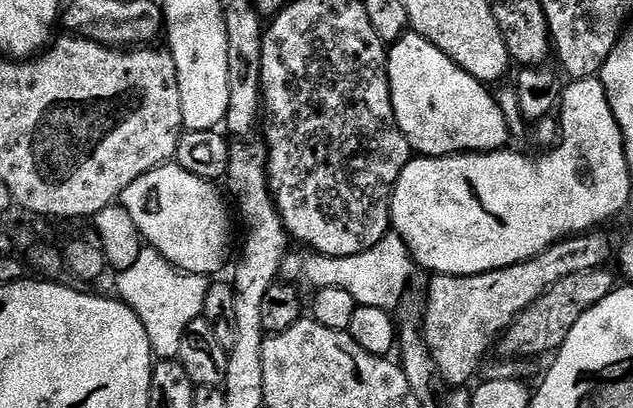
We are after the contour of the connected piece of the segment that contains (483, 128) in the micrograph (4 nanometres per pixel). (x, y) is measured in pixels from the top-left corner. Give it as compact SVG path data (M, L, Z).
M412 30L401 36L395 44L389 45L386 69L390 75L390 93L394 117L408 138L411 149L418 156L456 156L460 152L497 152L505 149L512 139L510 123L502 113L495 93L481 80L472 78L448 54L444 54L432 42L423 36L417 36Z

